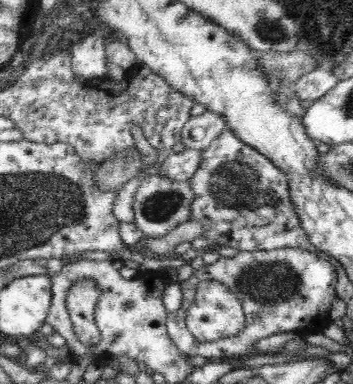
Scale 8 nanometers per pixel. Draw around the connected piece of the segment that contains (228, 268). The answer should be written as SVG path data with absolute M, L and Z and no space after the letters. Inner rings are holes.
M285 246L264 251L235 251L228 257L220 257L217 261L195 269L186 280L179 281L183 298L181 308L166 314L166 329L182 355L199 355L211 361L219 361L226 357L239 358L251 355L251 346L262 338L291 331L302 335L321 332L330 324L329 308L335 298L337 272L333 264L319 254L303 247ZM217 281L229 292L233 292L239 300L253 300L263 308L247 308L253 314L245 314L246 323L243 330L233 336L225 336L219 340L198 342L185 322L187 308L193 304L200 282Z

